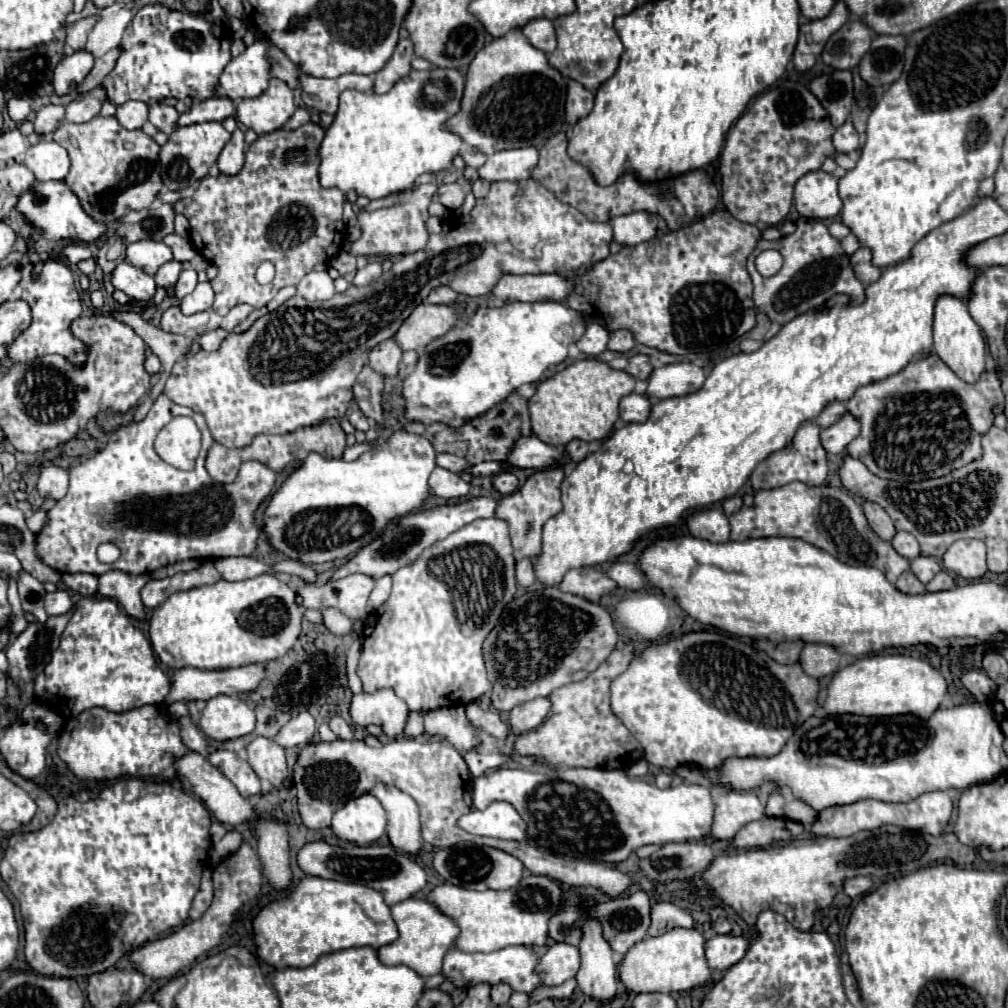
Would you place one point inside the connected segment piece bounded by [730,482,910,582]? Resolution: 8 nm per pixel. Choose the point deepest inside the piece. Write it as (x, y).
(828, 517)

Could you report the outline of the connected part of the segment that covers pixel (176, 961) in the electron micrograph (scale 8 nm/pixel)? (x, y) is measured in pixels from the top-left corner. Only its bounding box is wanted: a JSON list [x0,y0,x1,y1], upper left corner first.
[132,844,260,978]

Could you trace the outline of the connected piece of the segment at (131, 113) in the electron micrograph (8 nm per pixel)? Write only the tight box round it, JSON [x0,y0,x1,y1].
[116,100,148,130]

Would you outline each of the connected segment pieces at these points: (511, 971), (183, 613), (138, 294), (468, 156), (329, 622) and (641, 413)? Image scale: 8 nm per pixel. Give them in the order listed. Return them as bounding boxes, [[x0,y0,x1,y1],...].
[[442,946,544,994],[150,572,304,670],[112,262,156,302],[462,148,486,168],[320,608,352,636],[620,394,650,422]]

